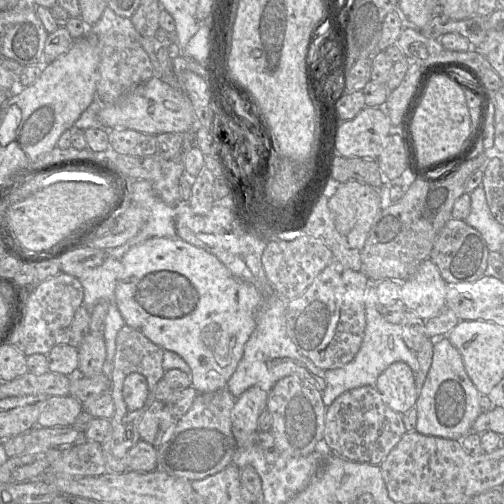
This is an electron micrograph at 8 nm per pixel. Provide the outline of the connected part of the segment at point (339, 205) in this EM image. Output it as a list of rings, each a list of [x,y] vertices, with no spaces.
[[[357,181],[339,184],[328,207],[336,230],[351,248],[361,251],[381,211],[378,189]]]

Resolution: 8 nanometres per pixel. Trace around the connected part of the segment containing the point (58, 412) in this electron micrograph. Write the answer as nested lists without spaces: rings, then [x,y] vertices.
[[[71,395],[51,396],[38,417],[37,426],[43,428],[73,426],[82,411],[82,402]]]

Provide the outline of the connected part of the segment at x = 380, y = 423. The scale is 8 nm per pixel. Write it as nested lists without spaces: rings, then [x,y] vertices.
[[[375,385],[349,389],[326,408],[323,440],[331,453],[348,460],[380,465],[405,432],[402,414],[383,401]]]

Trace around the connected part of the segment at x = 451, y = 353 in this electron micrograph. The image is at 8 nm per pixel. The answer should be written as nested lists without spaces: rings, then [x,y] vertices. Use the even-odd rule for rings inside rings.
[[[447,336],[435,340],[432,363],[416,399],[415,430],[421,434],[461,440],[472,431],[473,423],[483,412],[481,394],[469,378],[459,351]]]

